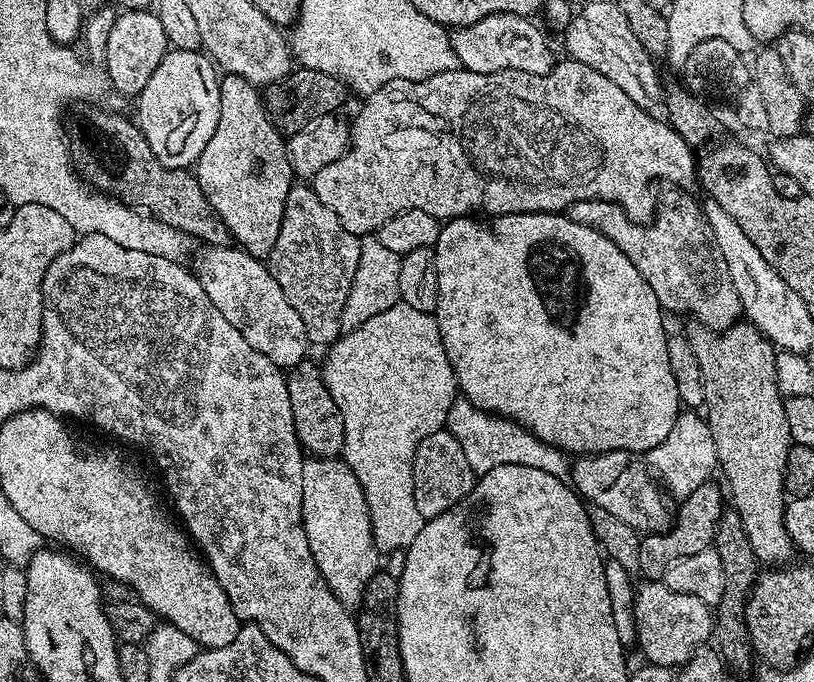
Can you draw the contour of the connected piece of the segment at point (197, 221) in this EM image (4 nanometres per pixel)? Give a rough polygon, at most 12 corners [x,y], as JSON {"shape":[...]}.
{"shape":[[104,106],[69,123],[89,188],[209,248],[233,243],[189,169]]}

